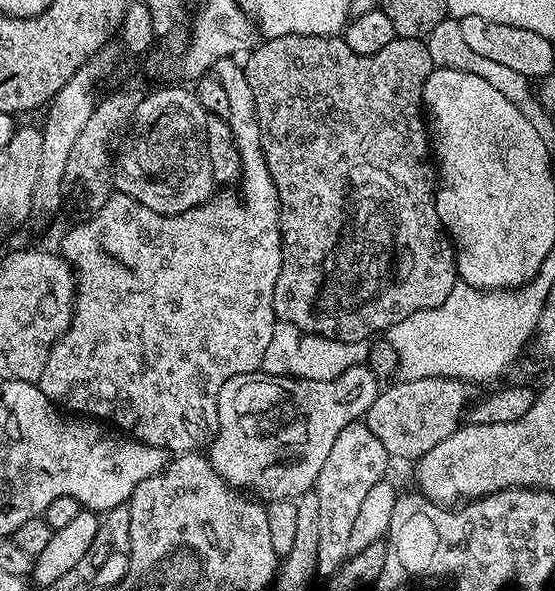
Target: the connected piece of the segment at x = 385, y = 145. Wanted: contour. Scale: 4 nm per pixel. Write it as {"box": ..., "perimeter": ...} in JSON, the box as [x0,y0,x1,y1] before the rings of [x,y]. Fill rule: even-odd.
{"box":[245,35,457,344],"perimeter":[[[279,35],[275,39],[260,42],[246,56],[245,70],[249,77],[249,89],[253,89],[253,101],[257,105],[265,165],[269,167],[269,177],[273,177],[279,198],[283,260],[281,273],[277,273],[277,285],[273,289],[276,320],[297,325],[297,329],[310,335],[320,335],[342,343],[362,344],[363,339],[382,336],[393,325],[405,321],[405,317],[413,317],[413,313],[441,305],[441,301],[453,293],[457,272],[455,249],[443,230],[435,208],[437,171],[433,166],[433,152],[423,110],[423,86],[433,70],[426,42],[396,37],[389,41],[389,45],[385,45],[385,49],[381,49],[381,53],[362,55],[353,53],[353,49],[349,49],[341,37],[333,35]]]}

